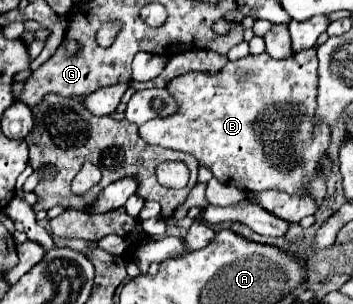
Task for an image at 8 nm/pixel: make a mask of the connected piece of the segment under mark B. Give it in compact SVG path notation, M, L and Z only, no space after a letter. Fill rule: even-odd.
M315 48L297 52L287 60L273 60L267 56L267 52L259 56L245 56L235 62L227 62L217 74L187 72L177 76L177 80L171 80L167 90L179 104L179 112L139 126L139 134L147 144L193 154L197 162L207 166L221 184L235 186L241 192L283 190L287 194L295 194L307 190L309 194L317 196L317 204L321 204L321 198L325 196L325 180L317 170L321 156L331 144L331 138L325 124L313 130L313 114L317 104Z

